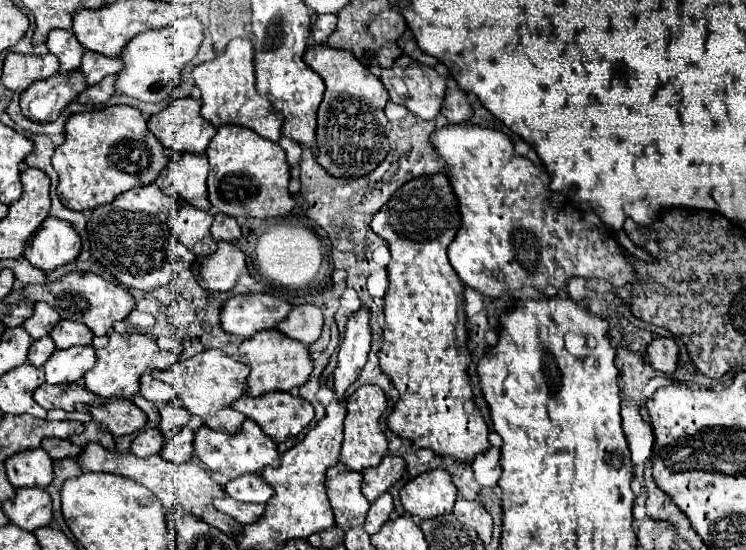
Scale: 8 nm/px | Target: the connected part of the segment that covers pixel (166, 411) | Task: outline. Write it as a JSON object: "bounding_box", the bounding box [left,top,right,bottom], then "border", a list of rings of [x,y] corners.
{"bounding_box":[161,402,191,442],"border":[[[167,402],[165,406],[161,406],[161,432],[165,436],[165,442],[169,442],[171,436],[175,436],[189,420],[191,414],[183,406],[175,402]]]}

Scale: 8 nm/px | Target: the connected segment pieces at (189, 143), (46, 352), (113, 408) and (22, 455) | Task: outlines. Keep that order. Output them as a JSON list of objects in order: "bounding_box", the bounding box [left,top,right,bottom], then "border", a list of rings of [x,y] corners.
[{"bounding_box":[149,98,215,154],"border":[[[191,98],[173,100],[165,110],[161,110],[159,114],[149,118],[149,130],[155,134],[155,138],[163,146],[171,148],[173,152],[179,152],[179,154],[187,154],[187,152],[205,154],[211,138],[215,136],[215,128],[207,120],[203,120],[199,108],[201,108],[201,102],[191,100]]]},{"bounding_box":[27,336,55,368],"border":[[[49,336],[33,340],[31,348],[29,348],[29,354],[27,354],[27,360],[29,360],[29,364],[41,368],[49,360],[53,350],[55,350],[55,344],[53,344],[53,340]]]},{"bounding_box":[89,398,145,436],"border":[[[109,398],[101,406],[89,408],[95,422],[101,422],[109,428],[113,436],[125,436],[145,426],[145,412],[135,406],[129,398]]]},{"bounding_box":[5,448,53,488],"border":[[[43,448],[23,450],[5,460],[7,478],[15,488],[41,486],[45,488],[53,480],[53,460]]]}]

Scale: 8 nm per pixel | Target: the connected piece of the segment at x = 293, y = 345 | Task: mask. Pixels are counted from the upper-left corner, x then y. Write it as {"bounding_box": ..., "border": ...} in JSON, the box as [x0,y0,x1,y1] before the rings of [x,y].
{"bounding_box":[239,330,313,396],"border":[[[261,330],[257,336],[243,340],[239,346],[239,362],[247,364],[251,368],[251,374],[247,376],[247,394],[259,396],[263,392],[289,392],[293,388],[299,388],[305,384],[313,370],[313,360],[309,356],[309,350],[299,340],[287,338],[285,334],[273,330]]]}

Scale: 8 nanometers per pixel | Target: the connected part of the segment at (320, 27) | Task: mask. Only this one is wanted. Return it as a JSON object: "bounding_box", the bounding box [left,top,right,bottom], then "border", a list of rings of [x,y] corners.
{"bounding_box":[311,14,337,42],"border":[[[319,14],[311,28],[311,36],[315,38],[315,42],[327,42],[327,38],[335,32],[335,24],[337,24],[335,14]]]}

